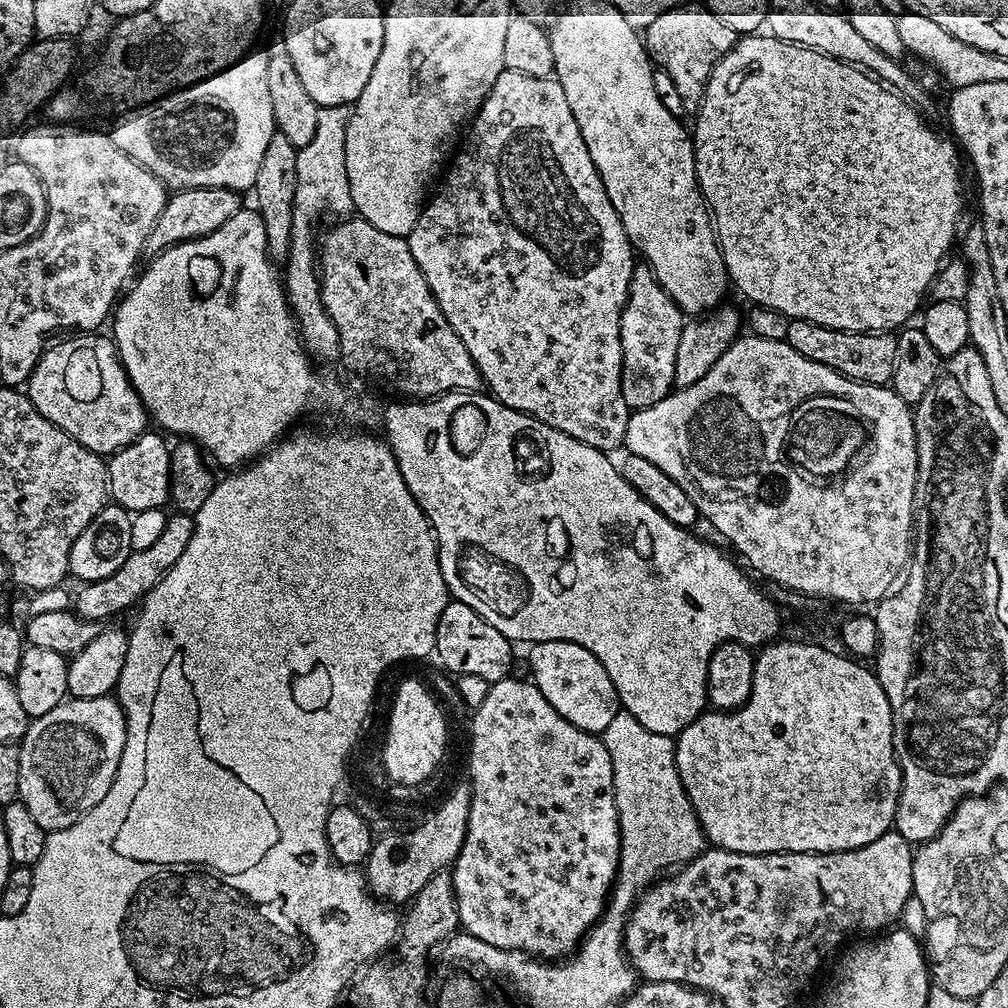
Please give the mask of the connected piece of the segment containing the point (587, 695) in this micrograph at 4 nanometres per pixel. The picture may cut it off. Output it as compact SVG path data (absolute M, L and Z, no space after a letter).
M565 640L538 642L532 644L529 649L528 664L532 667L530 679L533 684L538 686L538 690L542 690L546 702L550 702L550 706L554 706L554 710L558 710L558 714L562 714L562 718L566 718L566 722L578 726L583 732L603 734L606 726L610 726L614 714L621 711L622 708L620 697L616 694L616 684L610 678L606 666L602 666L602 662L598 662L598 658L594 658L594 654L590 654L590 650Z

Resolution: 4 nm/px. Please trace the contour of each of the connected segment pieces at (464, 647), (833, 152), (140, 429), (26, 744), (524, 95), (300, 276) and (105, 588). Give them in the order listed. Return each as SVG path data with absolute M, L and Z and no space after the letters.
M455 598L449 599L446 610L442 610L442 618L436 631L435 659L440 659L452 674L478 674L478 678L486 678L489 682L503 680L512 668L513 641L507 640L503 634L482 614L476 612L472 604Z
M745 35L723 60L716 63L695 117L696 132L694 128L691 133L692 143L696 145L696 177L700 193L708 201L712 213L716 239L720 241L720 253L724 256L724 268L734 288L748 302L773 308L791 319L809 320L818 326L847 332L896 330L916 311L916 315L921 311L924 295L929 295L934 277L949 255L947 252L957 243L962 224L956 219L964 212L964 184L956 181L956 161L961 160L961 153L951 139L940 140L934 129L924 125L923 115L918 114L900 93L893 92L876 77L867 75L860 68L846 66L841 60L829 60L821 52L783 43L777 36L760 35Z
M76 334L48 347L40 355L36 369L28 377L26 395L47 420L54 422L54 426L70 434L82 446L86 446L92 452L111 454L134 442L145 432L150 424L150 413L134 386L128 381L128 372L120 363L120 353L116 350L115 339L100 335L104 334Z
M109 694L102 697L73 699L66 698L58 706L54 706L54 710L50 710L50 714L42 714L35 717L29 723L24 739L19 741L20 749L20 773L18 774L18 790L20 791L19 799L26 806L26 810L30 810L30 814L34 817L34 822L38 822L38 826L44 828L45 833L57 832L66 826L70 826L74 822L78 822L80 816L85 816L91 808L98 806L98 802L102 802L102 798L106 798L106 790L110 790L110 786L114 782L114 774L118 770L118 762L122 762L122 750L126 746L126 734L128 733L128 720L124 716L124 708L120 705L120 701L115 695Z
M505 70L498 74L467 132L468 137L460 153L451 157L443 173L444 185L437 190L436 197L434 192L421 208L418 222L414 222L414 230L406 238L410 254L414 254L414 262L418 262L434 298L440 303L442 314L446 314L446 322L450 322L458 338L462 338L470 350L470 356L480 371L481 381L486 388L488 384L487 391L495 399L534 420L554 426L578 442L589 444L605 454L611 453L611 448L619 449L623 445L630 415L626 398L622 398L620 319L628 297L634 249L618 218L618 210L614 210L614 202L610 202L610 194L606 194L606 186L594 166L594 158L590 158L590 150L586 150L586 142L582 142L582 130L570 110L570 102L566 102L566 94L554 78Z
M344 106L320 108L314 138L310 138L310 142L306 142L306 146L299 148L296 153L298 186L294 190L292 245L286 257L288 269L283 269L282 282L288 293L288 307L296 317L300 339L304 341L304 351L317 361L337 359L340 356L340 336L320 297L318 248L314 236L312 240L312 227L327 212L348 214L353 211L350 178L346 178L346 126L349 115L349 109Z
M172 514L172 517L165 522L164 529L145 548L137 547L131 552L126 562L122 562L122 566L118 566L118 570L110 574L110 578L87 581L81 587L84 589L80 593L78 591L75 593L74 611L76 615L81 616L83 620L108 622L104 620L126 611L131 604L139 605L144 595L174 566L174 562L182 558L182 550L190 546L190 538L195 529L196 521L191 515Z

